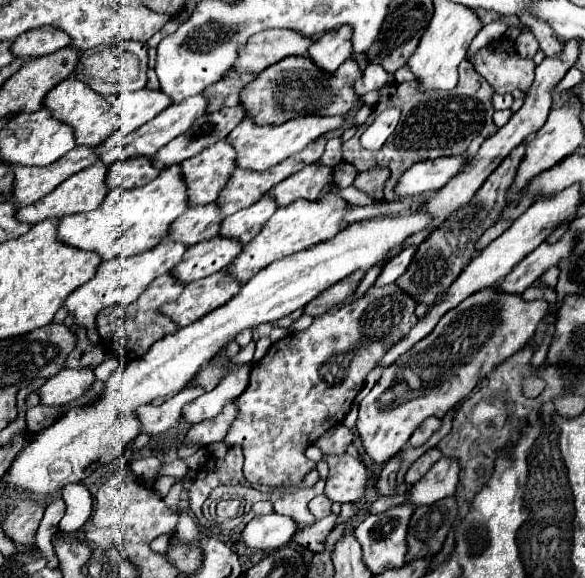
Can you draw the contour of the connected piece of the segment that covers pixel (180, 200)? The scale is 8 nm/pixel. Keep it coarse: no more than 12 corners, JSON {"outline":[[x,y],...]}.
{"outline":[[181,166],[61,218],[59,240],[103,260],[169,236],[187,206]]}

